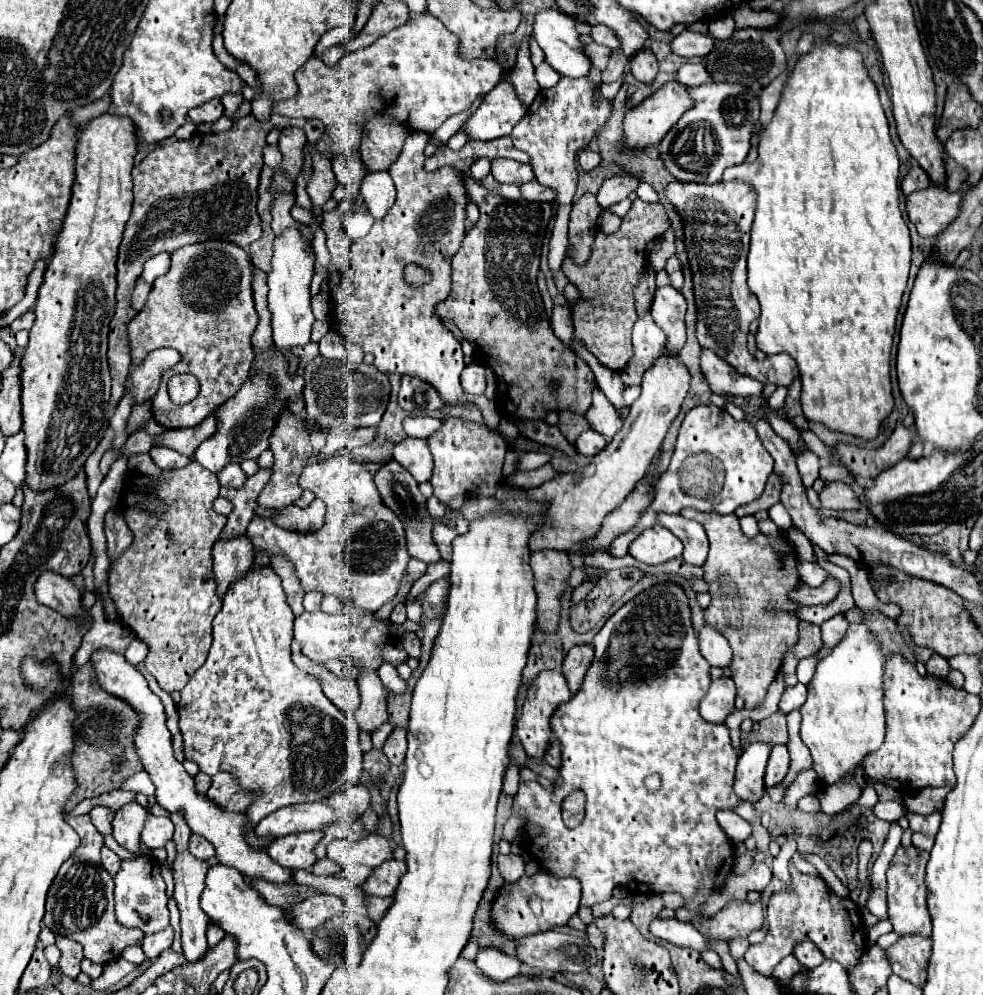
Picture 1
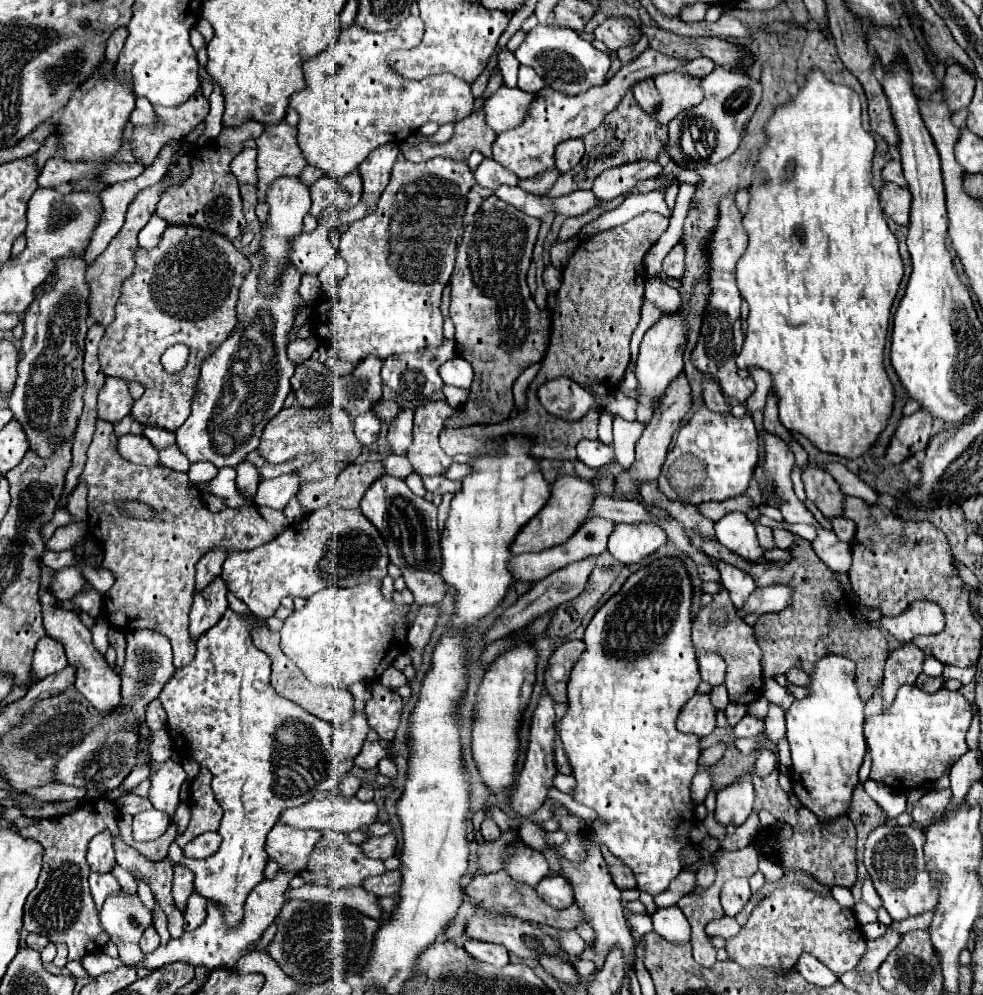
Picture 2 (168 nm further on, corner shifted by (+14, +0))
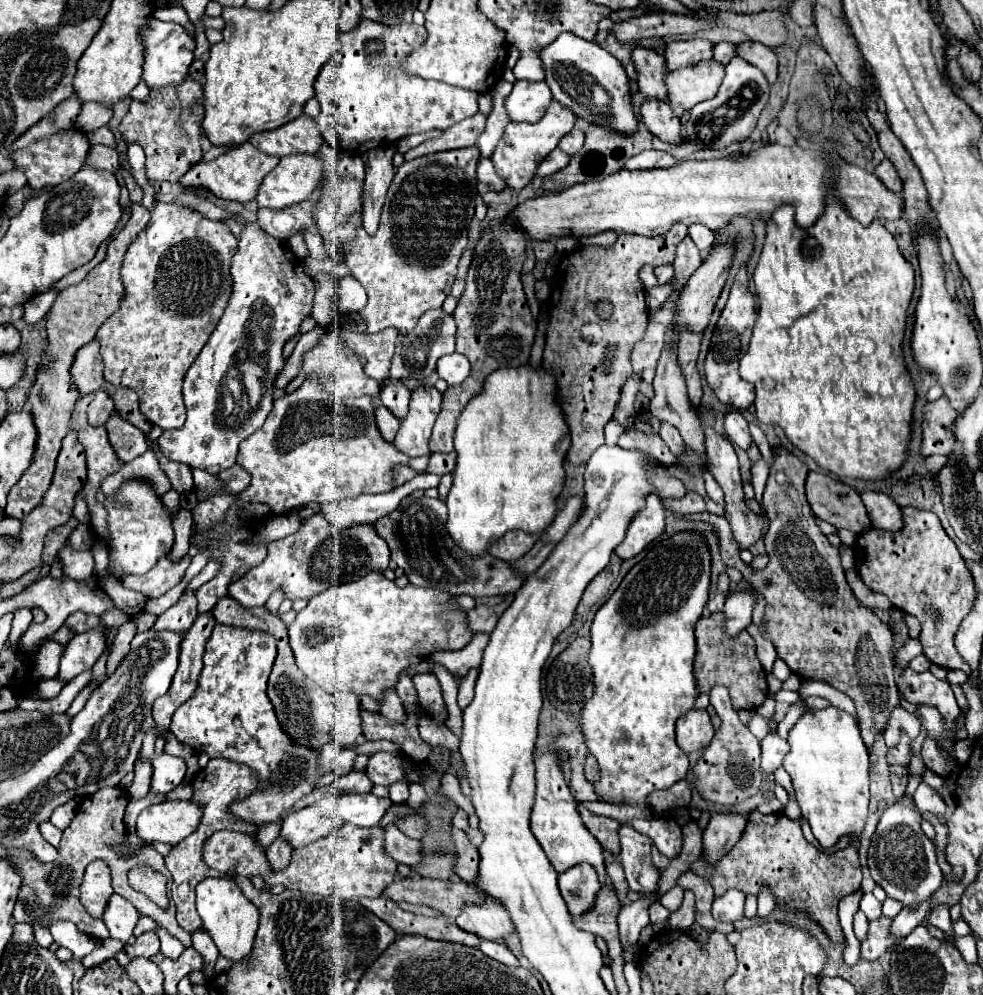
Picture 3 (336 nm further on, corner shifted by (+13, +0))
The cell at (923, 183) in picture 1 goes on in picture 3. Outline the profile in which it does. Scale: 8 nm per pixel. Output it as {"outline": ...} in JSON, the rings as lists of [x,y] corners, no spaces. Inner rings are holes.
{"outline":[[[883,159],[883,161],[875,167],[875,175],[881,179],[881,183],[883,183],[889,191],[901,193],[901,189],[903,189],[901,179],[899,179],[899,175],[897,175],[897,171],[895,171],[895,167],[893,167],[893,163],[891,163],[889,159]]]}

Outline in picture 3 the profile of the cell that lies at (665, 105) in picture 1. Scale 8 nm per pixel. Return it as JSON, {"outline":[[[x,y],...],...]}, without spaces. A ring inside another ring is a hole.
{"outline":[[[715,59],[671,71],[667,75],[671,105],[681,109],[691,109],[697,103],[711,99],[719,91],[723,75],[725,67]]]}

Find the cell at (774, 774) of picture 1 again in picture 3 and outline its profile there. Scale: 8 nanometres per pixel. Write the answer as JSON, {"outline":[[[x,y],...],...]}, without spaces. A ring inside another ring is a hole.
{"outline":[[[767,733],[761,741],[761,767],[767,773],[773,773],[783,765],[783,757],[789,753],[789,743],[777,733]]]}

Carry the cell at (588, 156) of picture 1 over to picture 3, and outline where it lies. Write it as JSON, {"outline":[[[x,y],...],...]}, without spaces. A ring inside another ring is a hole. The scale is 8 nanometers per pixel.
{"outline":[[[573,127],[573,129],[561,139],[559,149],[563,149],[563,151],[569,153],[569,155],[573,155],[573,153],[577,153],[577,149],[581,149],[581,145],[583,145],[583,131],[581,131],[579,127]]]}

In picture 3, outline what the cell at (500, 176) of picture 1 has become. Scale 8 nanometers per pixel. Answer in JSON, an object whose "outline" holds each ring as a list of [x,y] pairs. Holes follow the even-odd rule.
{"outline":[[[481,157],[479,165],[477,165],[477,179],[479,179],[479,183],[487,185],[491,191],[503,191],[505,189],[505,183],[497,177],[491,159],[487,159],[487,157]]]}

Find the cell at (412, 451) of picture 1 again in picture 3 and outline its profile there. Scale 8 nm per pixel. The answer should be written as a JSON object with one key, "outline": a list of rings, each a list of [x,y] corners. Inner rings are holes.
{"outline":[[[387,377],[381,383],[381,393],[379,393],[381,405],[385,405],[399,419],[405,419],[405,413],[409,407],[409,397],[411,397],[411,391],[407,389],[407,385],[401,379]]]}

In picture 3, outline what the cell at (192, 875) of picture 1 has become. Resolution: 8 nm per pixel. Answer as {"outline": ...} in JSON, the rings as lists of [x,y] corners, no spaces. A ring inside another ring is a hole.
{"outline":[[[167,753],[155,757],[151,763],[153,763],[153,779],[151,779],[153,793],[169,793],[183,781],[187,771],[187,765],[183,759]]]}

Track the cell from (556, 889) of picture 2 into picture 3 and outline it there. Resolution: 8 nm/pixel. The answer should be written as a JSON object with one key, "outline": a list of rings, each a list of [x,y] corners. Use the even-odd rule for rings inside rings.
{"outline":[[[579,863],[559,875],[559,889],[567,903],[569,913],[581,917],[589,909],[593,909],[597,891],[601,889],[601,881],[593,865]]]}

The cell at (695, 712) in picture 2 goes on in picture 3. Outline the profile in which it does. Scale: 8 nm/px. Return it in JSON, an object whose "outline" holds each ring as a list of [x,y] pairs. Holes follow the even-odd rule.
{"outline":[[[691,709],[689,713],[685,713],[685,717],[677,719],[675,733],[677,733],[677,745],[685,749],[685,753],[691,753],[709,745],[715,729],[709,721],[707,711]]]}

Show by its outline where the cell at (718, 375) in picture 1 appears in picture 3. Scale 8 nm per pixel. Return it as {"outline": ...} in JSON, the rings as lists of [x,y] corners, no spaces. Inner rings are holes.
{"outline":[[[739,411],[729,413],[729,415],[725,417],[725,429],[727,429],[729,439],[731,439],[735,445],[739,445],[741,449],[749,449],[749,445],[753,443],[751,435],[749,435],[747,421],[745,421],[745,417],[743,417]]]}

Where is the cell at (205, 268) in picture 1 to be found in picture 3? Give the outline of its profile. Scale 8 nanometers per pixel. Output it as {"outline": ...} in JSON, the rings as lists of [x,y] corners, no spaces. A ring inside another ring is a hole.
{"outline":[[[155,201],[149,209],[151,221],[145,231],[131,243],[121,277],[125,281],[125,299],[121,309],[109,317],[97,331],[97,341],[101,343],[101,357],[105,363],[105,379],[115,387],[129,387],[139,395],[141,413],[161,429],[177,429],[185,423],[185,403],[183,403],[183,377],[201,353],[209,335],[213,333],[231,289],[229,265],[233,249],[237,247],[235,235],[223,221],[211,221],[191,207],[177,203]]]}

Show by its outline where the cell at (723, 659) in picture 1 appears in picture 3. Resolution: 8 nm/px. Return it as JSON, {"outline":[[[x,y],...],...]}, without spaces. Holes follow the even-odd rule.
{"outline":[[[717,685],[711,689],[709,697],[715,713],[721,719],[721,727],[715,731],[715,737],[707,745],[707,751],[693,767],[693,775],[695,775],[693,787],[699,791],[699,795],[705,801],[729,807],[735,803],[743,803],[745,799],[753,797],[759,791],[763,783],[761,749],[759,749],[759,739],[739,721],[739,715],[731,705],[727,689]]]}

